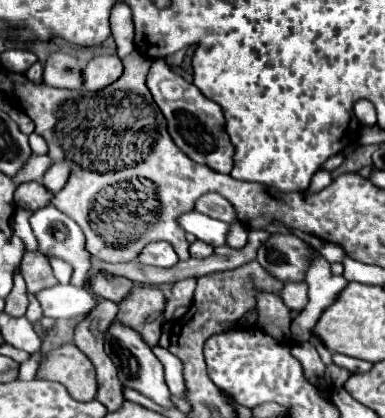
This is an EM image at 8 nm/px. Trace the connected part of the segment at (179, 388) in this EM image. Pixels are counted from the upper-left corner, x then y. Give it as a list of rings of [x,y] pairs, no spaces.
[[[156,346],[152,352],[164,366],[164,378],[166,378],[166,384],[168,384],[172,396],[186,400],[186,382],[182,376],[182,360],[178,360],[178,356],[174,356],[170,350],[160,348],[160,346]]]

